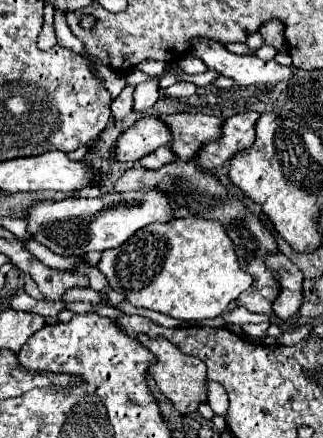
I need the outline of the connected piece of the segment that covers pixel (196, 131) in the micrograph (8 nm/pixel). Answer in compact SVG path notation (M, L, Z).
M177 113L161 115L169 125L173 135L173 151L181 161L193 161L199 157L199 151L221 137L221 119L203 115L203 113Z

